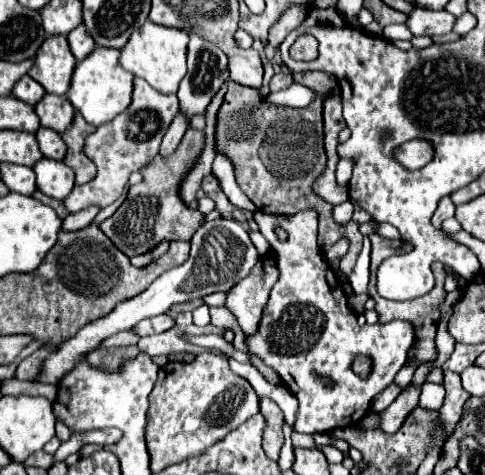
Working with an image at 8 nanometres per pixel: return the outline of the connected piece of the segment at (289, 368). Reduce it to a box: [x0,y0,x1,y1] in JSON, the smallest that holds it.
[244,209,414,433]

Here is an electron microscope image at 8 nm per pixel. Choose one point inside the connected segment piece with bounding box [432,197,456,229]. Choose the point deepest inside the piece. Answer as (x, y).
(446, 209)

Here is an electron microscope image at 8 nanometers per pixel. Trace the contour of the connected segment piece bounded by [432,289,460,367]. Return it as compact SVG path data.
M458 289L448 293L446 301L440 306L441 317L440 323L438 323L438 335L436 335L436 351L438 353L436 353L436 359L432 361L432 365L436 365L436 367L442 367L454 351L455 340L448 333L448 321L450 320L450 305L458 299L458 293L460 293Z

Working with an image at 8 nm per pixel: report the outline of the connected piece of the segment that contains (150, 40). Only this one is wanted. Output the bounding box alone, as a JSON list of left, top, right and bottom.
[120,21,188,93]

